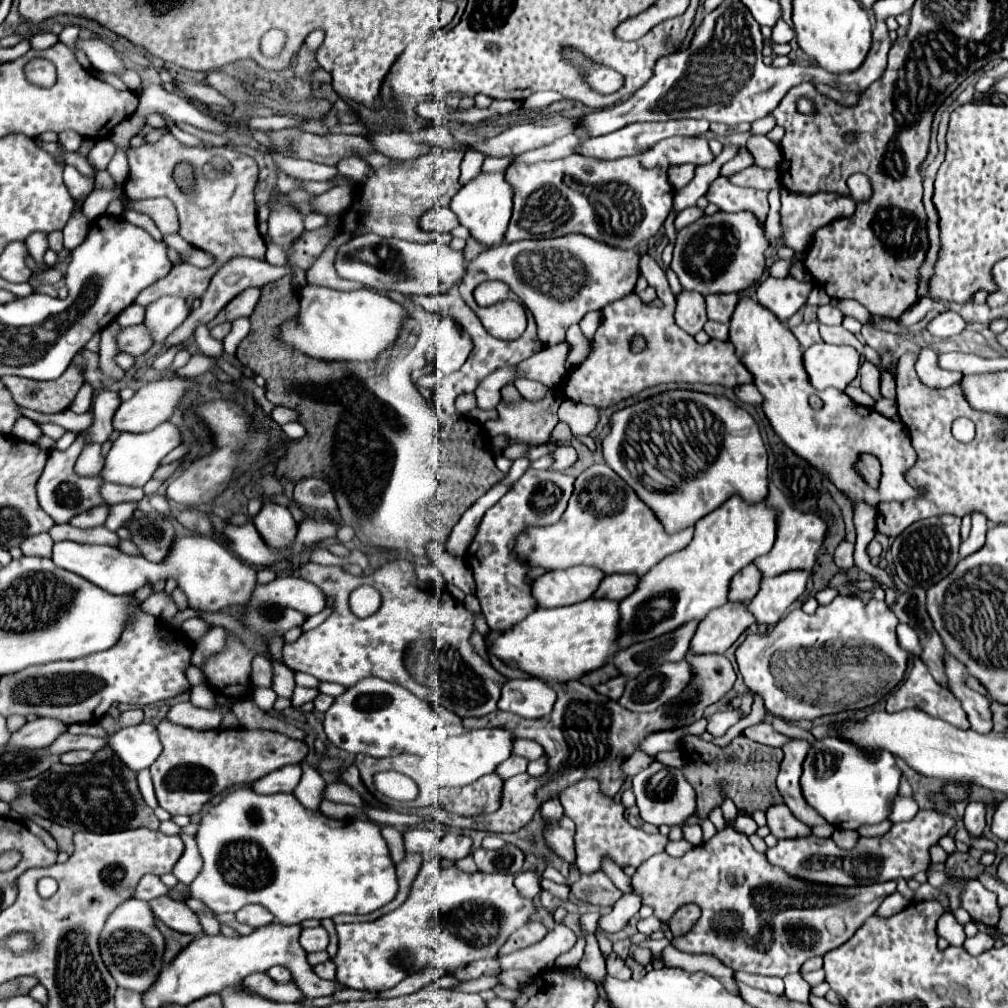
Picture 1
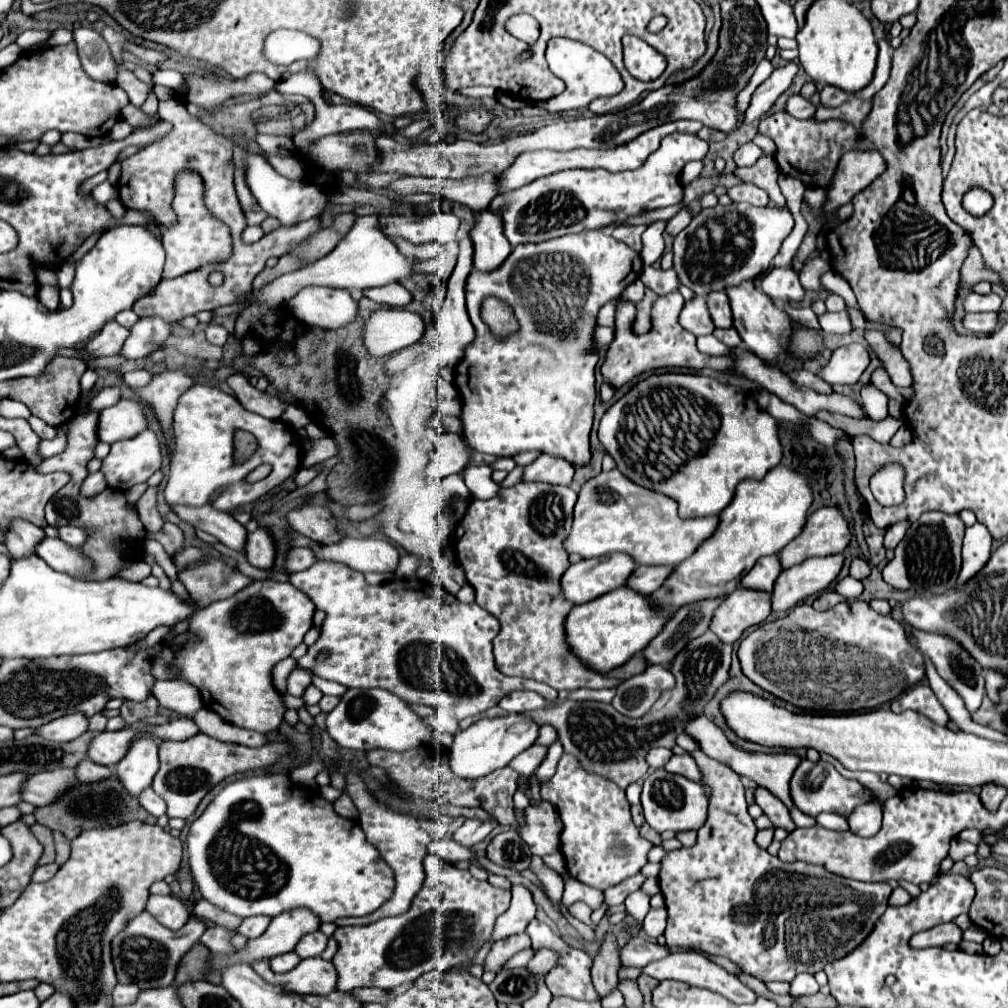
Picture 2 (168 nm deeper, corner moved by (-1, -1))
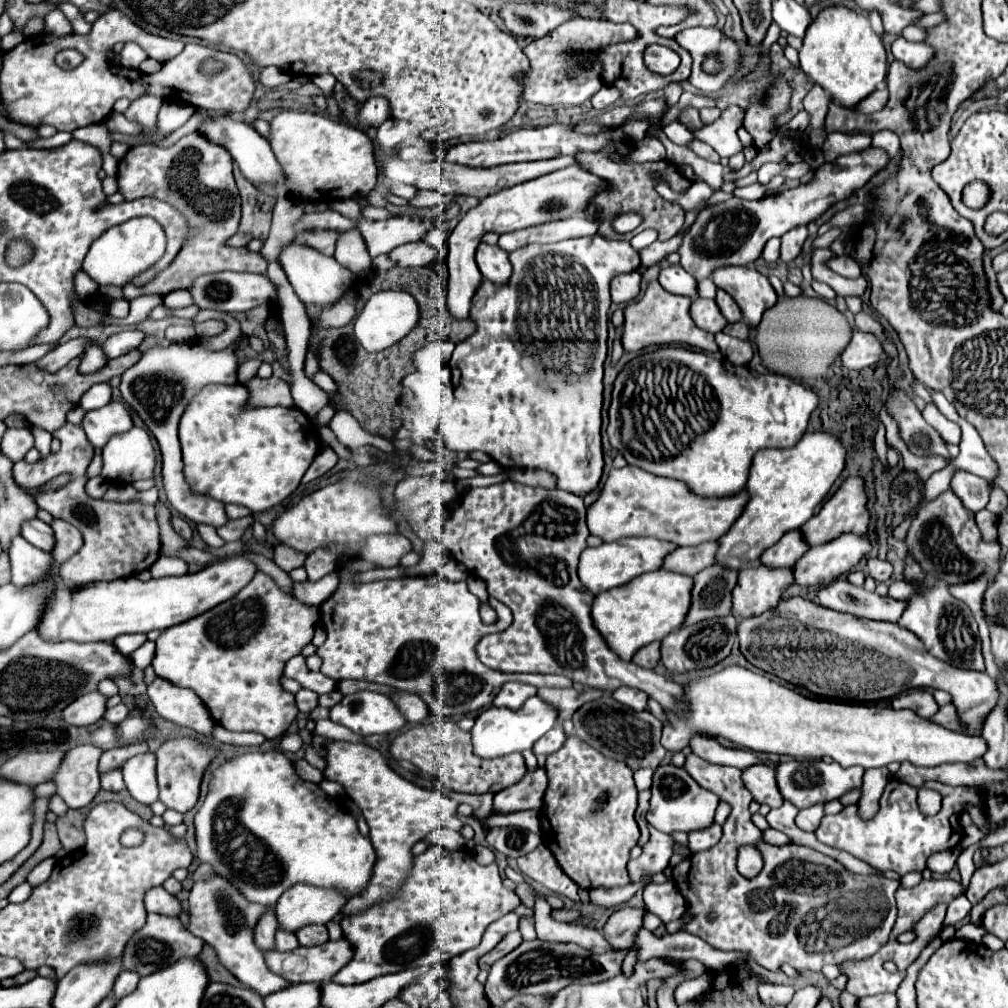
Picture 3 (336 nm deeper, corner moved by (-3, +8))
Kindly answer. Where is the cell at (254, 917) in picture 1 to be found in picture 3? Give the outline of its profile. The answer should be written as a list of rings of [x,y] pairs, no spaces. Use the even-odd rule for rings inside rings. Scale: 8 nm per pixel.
[[[268,909],[256,923],[254,927],[254,943],[260,949],[274,949],[274,933],[276,933],[278,925],[276,925],[276,917],[274,911]]]

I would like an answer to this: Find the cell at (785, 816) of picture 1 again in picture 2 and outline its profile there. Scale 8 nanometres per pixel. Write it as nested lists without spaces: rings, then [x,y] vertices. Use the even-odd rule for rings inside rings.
[[[756,788],[754,790],[754,802],[764,810],[764,814],[772,820],[772,824],[778,828],[786,828],[788,832],[794,830],[794,824],[790,820],[790,814],[788,814],[788,808],[770,792],[770,790],[764,790],[764,788]]]

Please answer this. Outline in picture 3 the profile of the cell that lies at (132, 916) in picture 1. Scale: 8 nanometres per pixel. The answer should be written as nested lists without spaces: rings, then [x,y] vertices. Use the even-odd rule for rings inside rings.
[[[148,913],[144,927],[138,929],[124,947],[122,967],[126,971],[136,971],[138,975],[152,975],[154,971],[166,969],[184,957],[196,957],[200,953],[202,945],[204,945],[204,941],[198,939],[196,935],[192,935],[188,929],[184,929],[180,919],[162,917],[158,913]]]

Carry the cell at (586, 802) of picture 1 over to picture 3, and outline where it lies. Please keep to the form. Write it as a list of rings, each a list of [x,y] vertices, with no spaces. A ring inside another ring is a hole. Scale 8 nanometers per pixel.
[[[572,735],[558,751],[548,755],[546,773],[548,789],[540,811],[542,841],[554,853],[562,871],[582,889],[628,885],[626,863],[630,849],[640,839],[634,819],[638,791],[632,769]]]

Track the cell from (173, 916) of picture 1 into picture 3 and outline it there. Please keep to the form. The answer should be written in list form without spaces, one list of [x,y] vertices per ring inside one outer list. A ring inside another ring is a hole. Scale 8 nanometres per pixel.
[[[152,887],[146,893],[144,903],[146,903],[148,913],[160,913],[160,915],[168,915],[168,917],[178,917],[182,913],[180,901],[174,895],[170,895],[164,887]]]

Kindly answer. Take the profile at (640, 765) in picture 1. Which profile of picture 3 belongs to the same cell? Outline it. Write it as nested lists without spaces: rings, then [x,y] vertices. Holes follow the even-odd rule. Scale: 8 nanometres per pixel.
[[[736,665],[692,681],[686,687],[686,699],[690,701],[690,711],[684,719],[666,713],[670,727],[664,727],[662,731],[662,747],[672,753],[682,751],[694,731],[726,737],[734,745],[752,751],[792,755],[798,759],[820,759],[822,755],[828,755],[844,767],[860,765],[864,769],[884,767],[892,761],[908,761],[914,767],[938,767],[944,763],[970,765],[988,749],[984,737],[950,731],[920,717],[912,709],[896,711],[876,703],[857,705],[804,697],[776,681],[770,681],[766,675],[758,675]]]

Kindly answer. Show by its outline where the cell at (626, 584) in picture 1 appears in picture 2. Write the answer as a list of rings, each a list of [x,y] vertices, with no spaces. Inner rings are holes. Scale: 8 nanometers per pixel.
[[[638,566],[636,572],[628,578],[628,588],[640,590],[642,594],[656,592],[674,572],[672,566]]]

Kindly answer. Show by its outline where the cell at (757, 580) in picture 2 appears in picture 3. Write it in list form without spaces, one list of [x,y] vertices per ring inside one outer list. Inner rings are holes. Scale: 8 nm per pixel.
[[[800,531],[786,533],[786,537],[782,537],[782,541],[778,541],[778,545],[772,545],[770,549],[766,549],[766,553],[762,553],[760,563],[768,565],[772,569],[792,567],[794,561],[798,557],[802,557],[806,551],[808,551],[808,545],[802,541]]]

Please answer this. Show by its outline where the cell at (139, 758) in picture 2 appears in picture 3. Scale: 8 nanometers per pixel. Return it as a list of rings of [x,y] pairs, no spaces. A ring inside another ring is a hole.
[[[152,751],[132,757],[122,765],[124,783],[130,795],[140,803],[154,803],[158,799],[156,785],[156,755]]]

